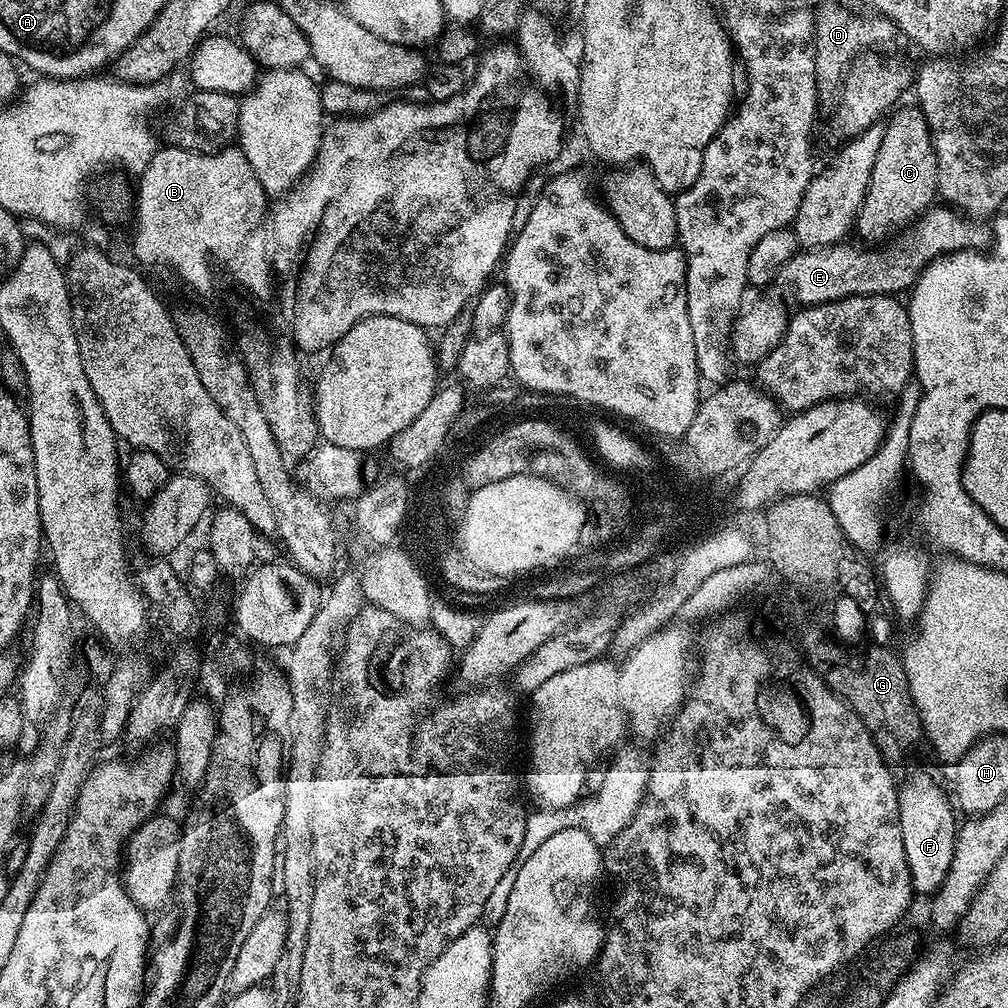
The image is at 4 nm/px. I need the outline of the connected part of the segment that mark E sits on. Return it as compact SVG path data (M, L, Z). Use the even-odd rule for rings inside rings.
M951 206L939 207L928 208L887 246L855 248L854 245L848 244L849 242L841 242L825 248L797 251L796 256L790 258L786 266L782 266L778 284L781 284L800 306L825 304L851 296L900 294L903 288L904 291L911 289L916 277L931 260L946 256L949 252L984 250L989 247L990 232L989 229L988 232L984 229L983 223L969 222Z

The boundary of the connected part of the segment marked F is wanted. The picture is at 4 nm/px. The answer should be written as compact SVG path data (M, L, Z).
M928 772L910 773L908 779L899 785L898 802L902 846L906 850L906 862L910 866L912 890L913 893L920 895L921 892L928 898L939 892L950 870L950 862L954 862L958 829L958 819L952 813L954 804L949 793L944 793Z

